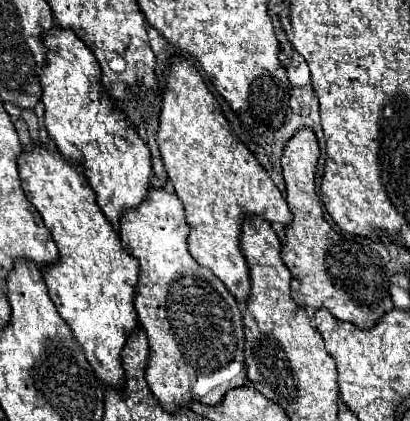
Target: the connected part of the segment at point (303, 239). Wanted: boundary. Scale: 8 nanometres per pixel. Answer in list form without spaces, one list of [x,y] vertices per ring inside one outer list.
[[[301,127],[283,147],[281,155],[281,169],[285,179],[285,199],[293,213],[293,221],[285,227],[285,239],[281,239],[281,259],[291,271],[291,297],[301,307],[329,309],[339,321],[349,321],[361,329],[373,325],[381,315],[393,309],[391,297],[389,297],[389,279],[385,275],[385,265],[379,261],[379,253],[365,241],[359,241],[357,237],[347,237],[343,233],[337,233],[323,217],[323,205],[317,195],[315,187],[315,169],[319,159],[319,145],[317,137],[309,127]]]

